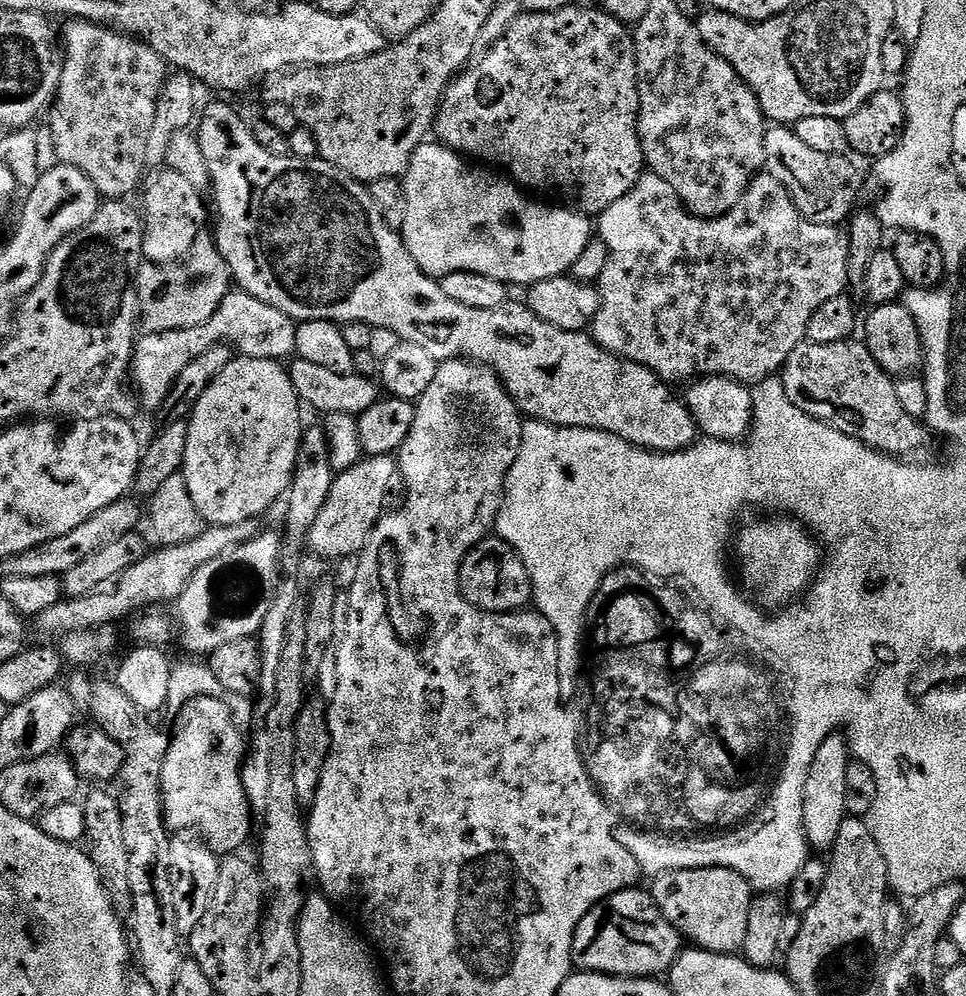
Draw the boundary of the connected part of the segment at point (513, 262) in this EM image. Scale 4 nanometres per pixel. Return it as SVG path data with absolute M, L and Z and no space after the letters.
M419 144L402 177L406 190L406 218L402 235L414 262L418 262L420 269L433 278L455 272L473 272L486 274L486 278L498 278L498 282L509 286L531 286L565 275L578 260L578 254L582 254L582 250L594 239L593 221L583 212L568 206L555 208L552 204L527 200L524 197L527 195L511 179L495 174L500 175L469 162L445 144Z

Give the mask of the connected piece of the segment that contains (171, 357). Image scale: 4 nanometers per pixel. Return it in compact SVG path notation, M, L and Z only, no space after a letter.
M229 290L222 298L222 306L202 326L190 326L190 330L170 330L169 332L150 332L141 335L132 352L130 384L141 409L157 410L166 402L171 388L178 381L190 362L204 352L219 344L231 346L240 356L254 356L267 360L283 361L296 350L297 321L292 320L282 310L258 302L248 292Z

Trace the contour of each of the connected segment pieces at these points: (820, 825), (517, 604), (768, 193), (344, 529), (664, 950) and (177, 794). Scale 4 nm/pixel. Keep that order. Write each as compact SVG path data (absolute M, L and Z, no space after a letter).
M833 734L825 738L822 746L814 754L810 762L810 770L806 774L806 786L802 790L802 822L804 823L804 838L809 849L827 853L838 838L838 830L842 822L849 816L846 810L846 766L850 759L850 749L843 735Z
M495 534L468 549L460 567L460 589L466 602L483 612L518 612L533 603L530 574L522 558Z
M766 170L749 182L748 189L738 198L730 211L721 216L709 217L696 216L688 211L678 194L674 194L674 186L670 186L666 178L658 178L651 174L641 175L638 183L626 194L622 194L622 198L614 202L614 206L600 213L598 236L603 240L608 253L606 270L602 270L598 281L600 309L592 319L590 335L607 352L613 352L615 356L621 356L622 359L634 362L638 366L646 366L672 386L676 386L679 380L691 382L701 376L729 376L731 380L752 386L767 376L777 375L783 369L789 354L799 344L805 343L806 326L814 315L814 310L818 310L818 306L822 306L822 302L827 302L829 298L845 295L850 288L846 268L847 235L837 226L822 226L818 222L806 219L798 210L798 206L794 206L790 194L786 194L782 182L778 182L778 178L774 178Z
M370 456L350 470L339 473L332 481L330 498L326 498L326 506L322 506L322 514L318 514L318 522L314 522L310 533L310 544L318 551L329 552L332 556L355 557L368 541L368 535L382 515L379 502L368 500L372 492L368 476L376 480L376 496L380 500L394 495L402 484L397 461L392 456Z
M640 888L616 892L592 907L575 931L571 946L572 962L579 971L606 973L607 976L658 978L672 968L684 948L684 938L677 928L651 902L651 895Z
M199 696L186 702L177 712L176 729L171 729L168 753L162 766L164 821L169 829L197 828L204 843L218 854L236 854L252 832L254 817L242 790L240 766L246 755L246 740L240 737L241 725L232 715L231 707L215 696Z

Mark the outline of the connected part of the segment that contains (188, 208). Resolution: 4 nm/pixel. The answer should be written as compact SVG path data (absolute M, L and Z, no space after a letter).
M160 170L155 173L152 185L144 196L142 207L142 223L144 225L144 256L153 264L170 264L184 259L188 251L196 244L196 239L202 234L200 223L204 220L204 200L201 189L190 182L190 178L171 170Z

